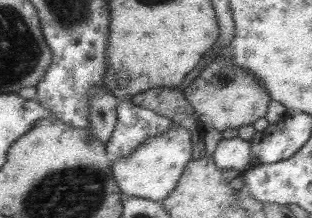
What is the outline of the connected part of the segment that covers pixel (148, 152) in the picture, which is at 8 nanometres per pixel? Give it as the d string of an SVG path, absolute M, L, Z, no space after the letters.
M172 125L167 131L146 139L133 154L125 158L112 159L112 174L117 187L124 197L140 197L161 202L168 198L176 189L181 174L191 159L191 141L187 130L178 125Z

